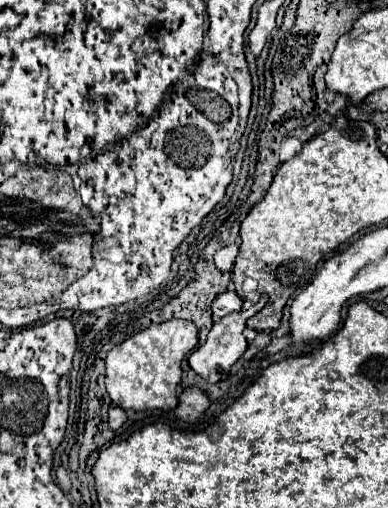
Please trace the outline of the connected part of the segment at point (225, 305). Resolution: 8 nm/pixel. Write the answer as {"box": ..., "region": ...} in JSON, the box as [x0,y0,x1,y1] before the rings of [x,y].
{"box":[213,291,243,323],"region":[[[225,291],[221,293],[215,301],[213,301],[213,321],[217,323],[219,319],[223,319],[225,315],[233,313],[233,311],[239,311],[243,305],[241,297],[235,293],[235,291]]]}

